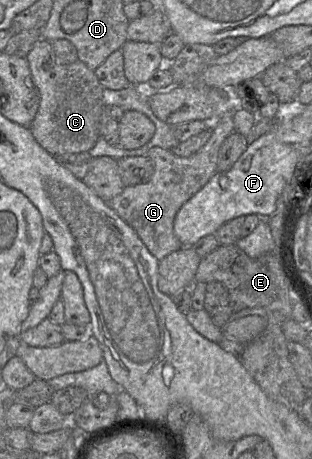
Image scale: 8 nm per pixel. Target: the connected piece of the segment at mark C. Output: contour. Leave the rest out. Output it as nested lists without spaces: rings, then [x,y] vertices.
[[[42,38],[25,58],[40,97],[38,111],[29,126],[35,140],[53,156],[88,152],[99,138],[99,122],[104,107],[104,88],[95,71],[79,59],[70,64],[59,62],[51,42]]]

